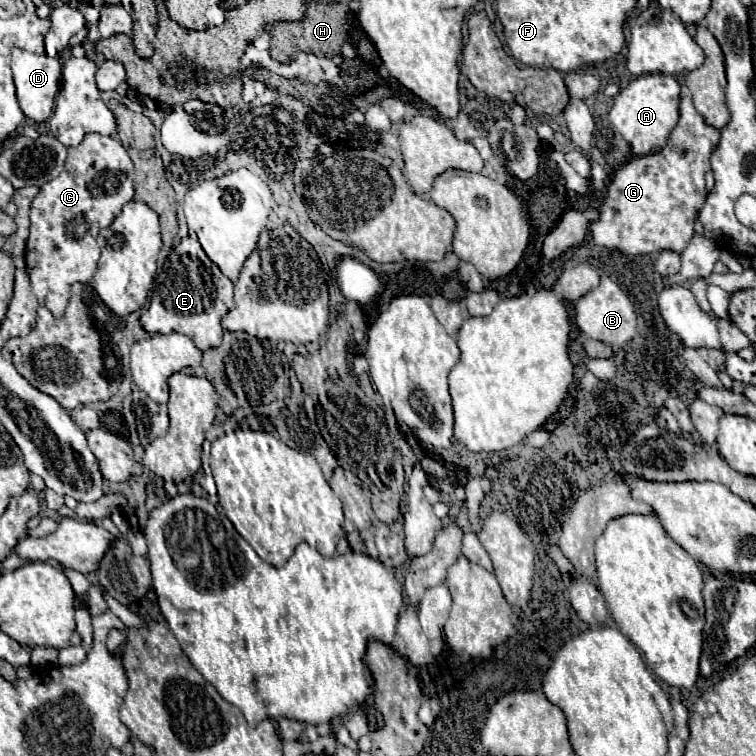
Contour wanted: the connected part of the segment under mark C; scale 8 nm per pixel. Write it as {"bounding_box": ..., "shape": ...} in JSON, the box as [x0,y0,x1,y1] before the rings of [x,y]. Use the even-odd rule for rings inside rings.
{"bounding_box":[25,134,135,318],"shape":[[[89,134],[85,138],[87,140],[83,140],[77,148],[69,148],[63,172],[55,180],[43,184],[31,204],[31,234],[25,250],[27,274],[31,278],[33,294],[37,296],[39,304],[47,306],[55,318],[61,318],[65,312],[65,306],[71,296],[71,284],[85,284],[95,274],[99,260],[99,246],[95,238],[101,228],[113,222],[113,218],[121,212],[123,204],[127,204],[135,192],[135,168],[123,144],[119,140],[113,140],[111,136],[101,134]]]}

